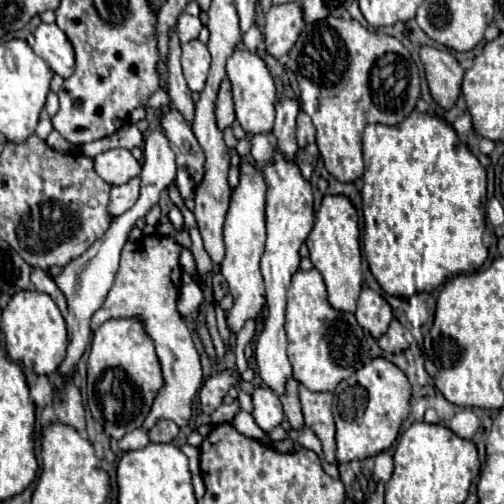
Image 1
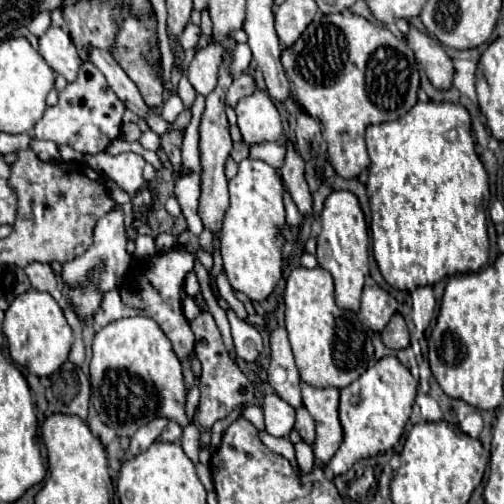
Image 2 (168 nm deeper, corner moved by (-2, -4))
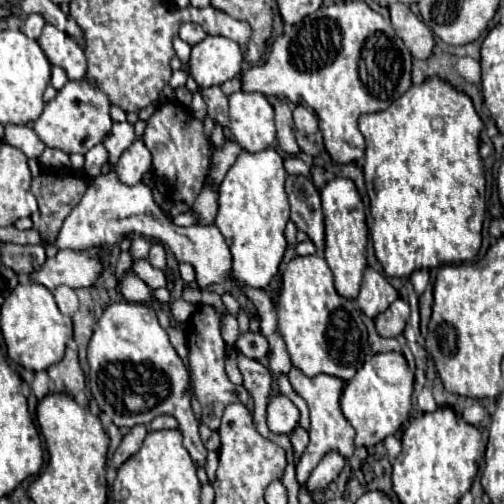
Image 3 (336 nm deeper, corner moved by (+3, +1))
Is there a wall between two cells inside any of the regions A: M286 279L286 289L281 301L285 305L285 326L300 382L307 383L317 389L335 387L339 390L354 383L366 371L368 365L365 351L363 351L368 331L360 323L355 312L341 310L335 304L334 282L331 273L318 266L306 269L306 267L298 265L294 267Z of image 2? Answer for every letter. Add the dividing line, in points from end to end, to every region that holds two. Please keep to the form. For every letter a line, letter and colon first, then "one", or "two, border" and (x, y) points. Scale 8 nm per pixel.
A: one

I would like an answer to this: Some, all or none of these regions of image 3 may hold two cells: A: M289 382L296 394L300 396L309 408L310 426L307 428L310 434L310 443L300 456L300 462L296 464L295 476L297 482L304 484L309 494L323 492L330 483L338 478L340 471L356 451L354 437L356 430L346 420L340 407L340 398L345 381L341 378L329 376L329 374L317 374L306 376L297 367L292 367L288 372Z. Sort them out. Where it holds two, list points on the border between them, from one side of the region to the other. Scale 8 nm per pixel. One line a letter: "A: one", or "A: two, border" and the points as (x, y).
A: two, border (345, 460), (337, 451), (330, 451), (313, 468), (304, 483)

